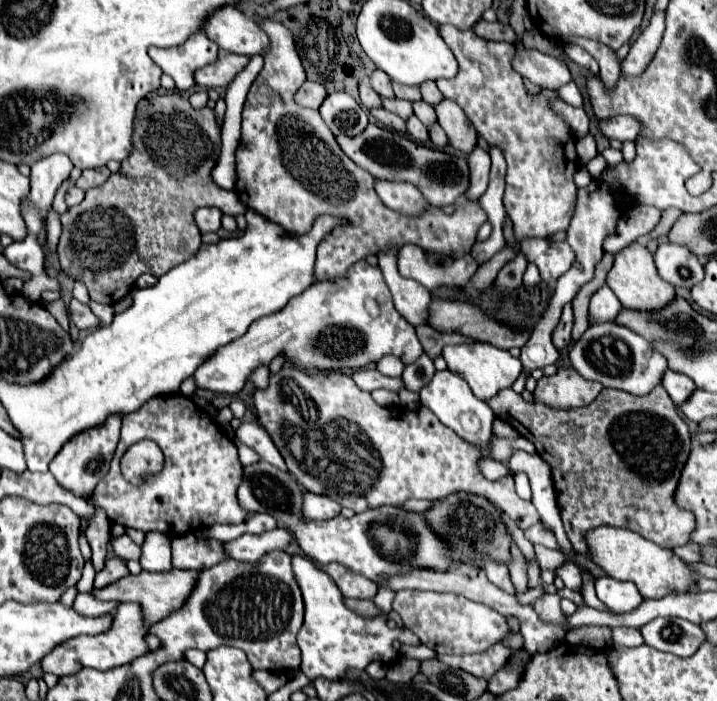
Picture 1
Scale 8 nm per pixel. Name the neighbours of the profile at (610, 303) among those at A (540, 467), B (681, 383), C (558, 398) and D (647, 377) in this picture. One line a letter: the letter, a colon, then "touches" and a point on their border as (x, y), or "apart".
A: apart
B: apart
C: apart
D: touches (602, 324)

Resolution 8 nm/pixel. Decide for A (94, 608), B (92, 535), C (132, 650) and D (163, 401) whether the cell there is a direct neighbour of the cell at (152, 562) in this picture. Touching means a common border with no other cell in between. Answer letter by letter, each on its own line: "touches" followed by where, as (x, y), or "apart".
A: apart
B: apart
C: apart
D: touches (159, 531)

